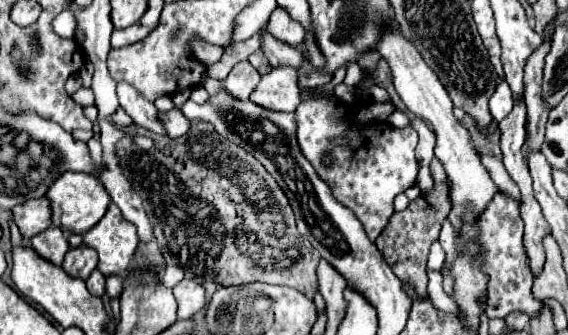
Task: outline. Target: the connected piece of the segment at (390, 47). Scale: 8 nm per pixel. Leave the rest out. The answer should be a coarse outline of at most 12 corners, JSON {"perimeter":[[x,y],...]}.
{"perimeter":[[390,29],[378,51],[400,99],[434,125],[434,155],[452,181],[448,219],[498,193],[448,91],[418,49]]}

